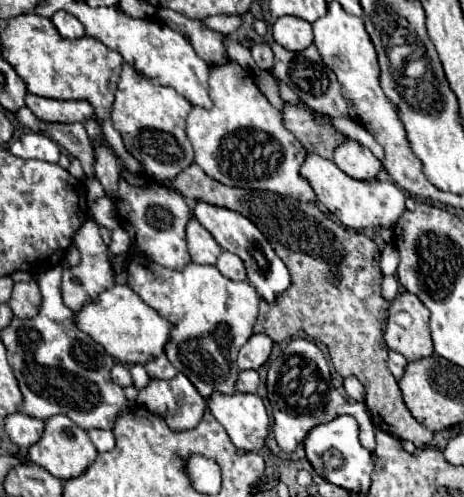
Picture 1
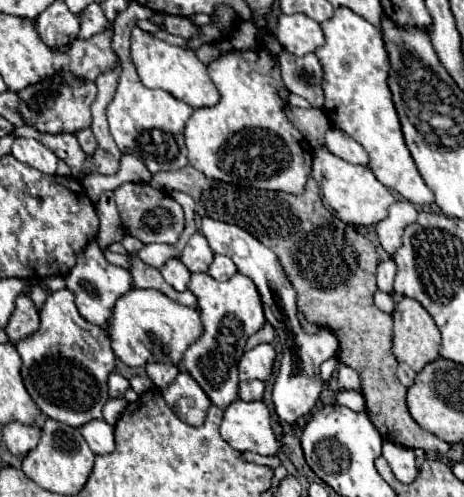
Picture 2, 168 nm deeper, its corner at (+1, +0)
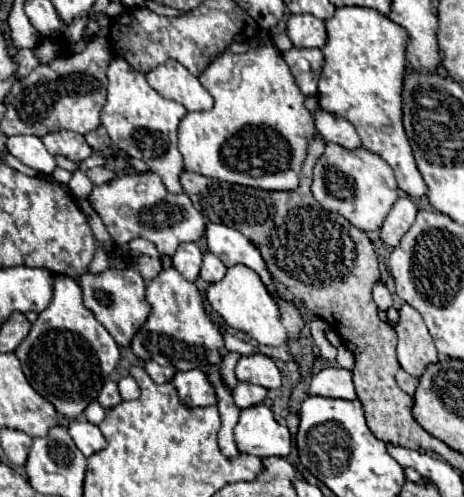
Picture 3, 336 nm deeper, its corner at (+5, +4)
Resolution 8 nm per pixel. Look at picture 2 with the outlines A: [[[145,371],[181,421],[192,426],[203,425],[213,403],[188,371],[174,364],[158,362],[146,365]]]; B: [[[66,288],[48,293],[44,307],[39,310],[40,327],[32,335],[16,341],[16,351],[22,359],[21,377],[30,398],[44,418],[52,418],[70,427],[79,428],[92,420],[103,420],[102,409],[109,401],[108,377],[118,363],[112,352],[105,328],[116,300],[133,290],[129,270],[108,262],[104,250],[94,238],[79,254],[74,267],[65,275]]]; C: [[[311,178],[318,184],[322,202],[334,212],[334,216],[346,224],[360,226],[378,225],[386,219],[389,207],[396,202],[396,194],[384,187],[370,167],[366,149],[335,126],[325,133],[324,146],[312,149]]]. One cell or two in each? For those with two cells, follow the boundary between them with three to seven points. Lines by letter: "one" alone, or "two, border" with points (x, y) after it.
A: two, border (181, 368), (169, 383), (158, 388)
B: two, border (66, 288), (73, 294), (77, 311), (86, 320), (104, 328)
C: two, border (324, 146), (349, 162), (367, 166)

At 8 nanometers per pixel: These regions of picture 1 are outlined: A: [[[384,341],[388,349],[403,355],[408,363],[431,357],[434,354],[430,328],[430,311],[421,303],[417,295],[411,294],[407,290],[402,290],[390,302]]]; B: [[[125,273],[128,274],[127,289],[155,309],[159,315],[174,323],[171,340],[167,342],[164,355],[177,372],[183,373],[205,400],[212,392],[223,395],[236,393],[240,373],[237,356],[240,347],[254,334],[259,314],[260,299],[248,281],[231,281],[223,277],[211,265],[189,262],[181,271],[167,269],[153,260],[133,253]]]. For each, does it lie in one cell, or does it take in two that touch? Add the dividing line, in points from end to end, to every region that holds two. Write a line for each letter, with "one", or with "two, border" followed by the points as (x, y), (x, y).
A: one
B: one

